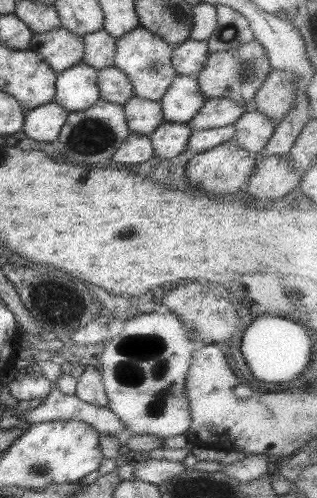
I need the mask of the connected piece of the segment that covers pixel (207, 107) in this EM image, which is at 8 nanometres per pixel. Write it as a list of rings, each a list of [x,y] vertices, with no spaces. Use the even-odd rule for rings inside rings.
[[[228,99],[205,100],[187,125],[193,131],[222,128],[232,125],[244,113],[243,110],[244,106]]]

